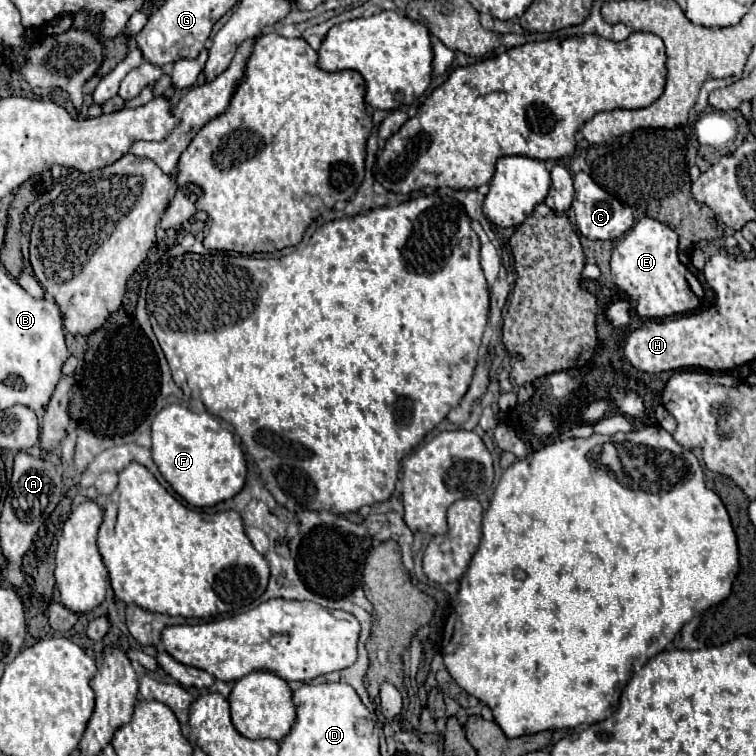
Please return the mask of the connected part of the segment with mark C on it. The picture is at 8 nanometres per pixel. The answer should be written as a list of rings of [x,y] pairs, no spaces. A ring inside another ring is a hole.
[[[580,171],[574,175],[574,189],[576,189],[574,203],[572,203],[574,219],[576,219],[578,231],[584,237],[588,237],[588,239],[616,239],[632,229],[632,225],[634,225],[632,211],[628,207],[624,207],[618,199],[608,195],[604,189],[600,189],[588,173]]]

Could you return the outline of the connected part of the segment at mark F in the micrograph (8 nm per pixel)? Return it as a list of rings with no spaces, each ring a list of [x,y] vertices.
[[[178,403],[164,407],[152,423],[152,457],[172,489],[194,507],[232,499],[246,483],[244,453],[230,429],[210,413],[194,413]]]

